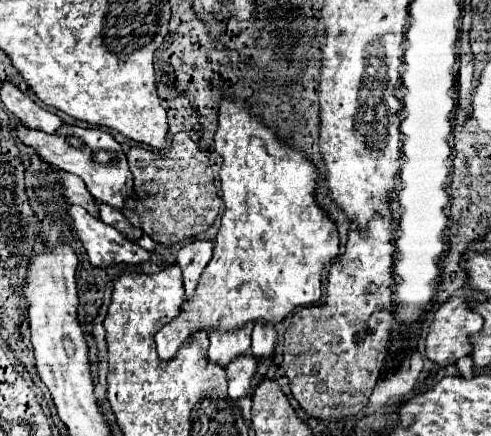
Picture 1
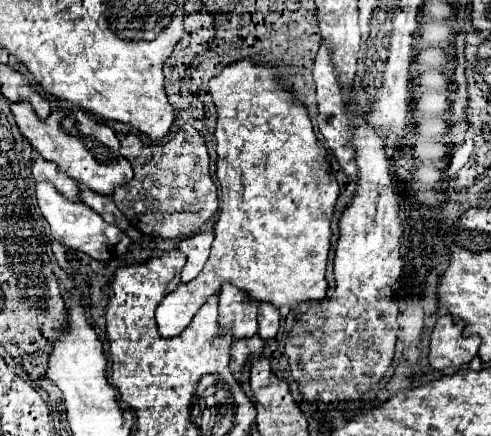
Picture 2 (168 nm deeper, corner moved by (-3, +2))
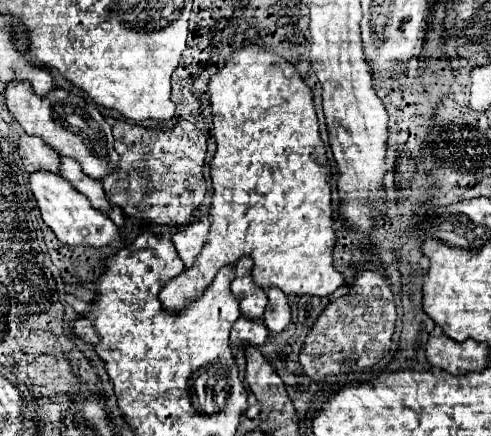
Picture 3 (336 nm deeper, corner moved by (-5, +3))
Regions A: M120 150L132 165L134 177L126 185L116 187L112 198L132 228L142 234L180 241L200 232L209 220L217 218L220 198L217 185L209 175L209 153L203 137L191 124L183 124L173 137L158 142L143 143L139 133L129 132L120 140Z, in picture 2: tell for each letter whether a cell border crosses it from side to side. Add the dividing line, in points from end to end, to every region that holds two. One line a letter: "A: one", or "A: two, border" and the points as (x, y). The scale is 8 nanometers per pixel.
A: one

